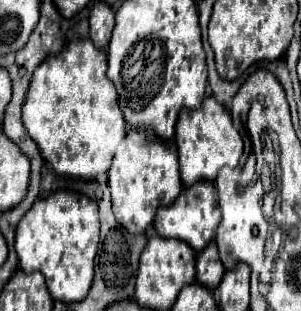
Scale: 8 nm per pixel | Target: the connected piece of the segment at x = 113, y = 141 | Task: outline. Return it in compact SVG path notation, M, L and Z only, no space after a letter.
M77 39L71 41L59 55L43 61L35 69L31 87L27 91L27 99L23 105L23 125L57 175L67 175L81 181L95 181L99 175L107 173L113 153L117 153L127 131L131 129L127 129L123 113L119 111L115 85L107 77L105 51L95 47L89 39Z

